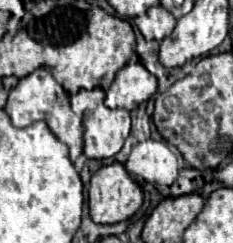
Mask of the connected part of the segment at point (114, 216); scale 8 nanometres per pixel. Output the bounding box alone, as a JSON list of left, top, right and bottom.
[88,162,142,224]

